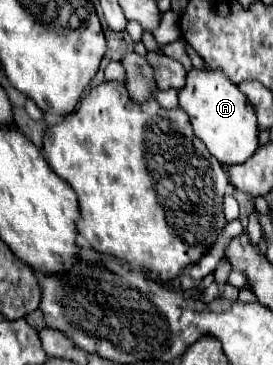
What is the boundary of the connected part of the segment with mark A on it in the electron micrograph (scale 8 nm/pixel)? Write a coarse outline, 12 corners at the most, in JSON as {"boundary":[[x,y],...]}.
{"boundary":[[221,70],[179,90],[197,138],[223,164],[257,150],[251,102]]}

